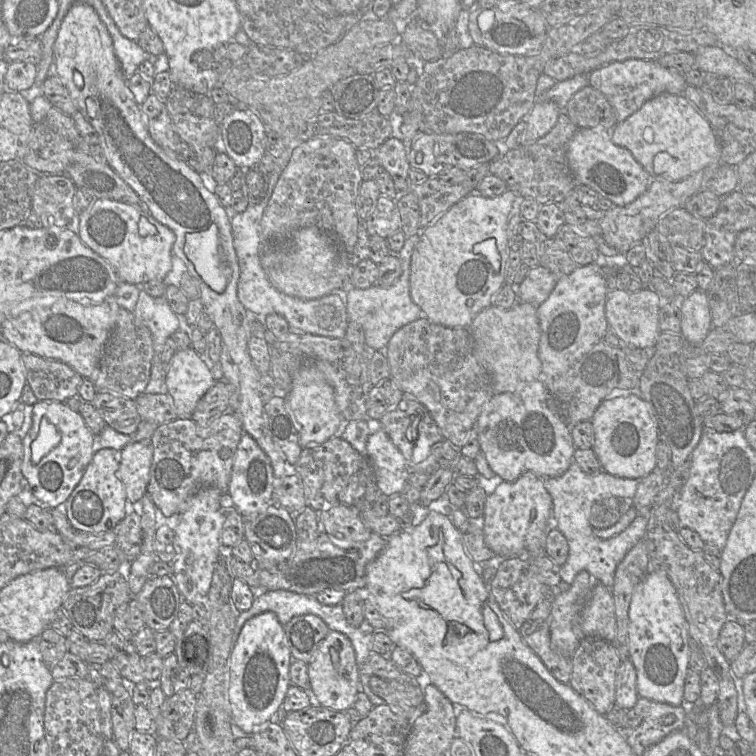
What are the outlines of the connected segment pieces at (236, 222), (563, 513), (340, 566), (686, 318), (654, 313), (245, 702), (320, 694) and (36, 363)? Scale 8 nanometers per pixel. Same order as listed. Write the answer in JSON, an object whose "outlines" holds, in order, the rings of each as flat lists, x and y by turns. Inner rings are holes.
{"outlines":[[[269,187,258,204,248,205,245,211,230,217,234,249,240,270,237,287,240,302,251,316,256,318,264,318,270,314,281,315,288,321,292,333,310,333,331,338,345,338,348,315,346,305,338,294,329,294,321,298,306,300,280,292,268,280,261,265,262,244,260,241,261,219,273,193,268,189]],[[572,461,562,475,543,478,544,487,552,498,553,525,562,532,569,546,568,558,560,569,562,582,570,586,579,572,586,571,593,580,612,590,618,564,639,540,645,539,649,512,647,509,639,510,635,519,624,531,611,538,602,539,594,535,590,524,591,507,596,501,610,496,631,501,639,482,638,479,617,477,604,470,589,475,583,472,575,461]],[[320,532,313,541,297,539,297,545,293,553,283,562,274,567,260,567,256,564,259,575,259,583,263,589,268,590,289,590,292,592,314,596,325,589,334,589,344,592,351,592,355,589,366,586,365,572,367,565,384,549,386,539,374,532,368,539,358,543,346,543,352,545,348,548,341,548,330,541,325,532]],[[697,289,680,300,681,334,688,345,699,345,713,329,707,292]],[[643,287,636,292,620,289,608,291,605,300,605,316,609,328,614,331,620,342,627,347,654,349,660,334,659,310,662,303,661,296,647,287]],[[262,612,244,623,234,646,232,642,230,655,227,695,231,724,233,722,245,733,252,734,270,723,291,685,289,668,292,660,284,627,274,612]],[[329,631,308,663,311,705,333,710,346,710,353,705,360,686,359,667,349,638,341,632]],[[22,353,26,381,39,401,65,401,79,394,84,377,59,360]]]}

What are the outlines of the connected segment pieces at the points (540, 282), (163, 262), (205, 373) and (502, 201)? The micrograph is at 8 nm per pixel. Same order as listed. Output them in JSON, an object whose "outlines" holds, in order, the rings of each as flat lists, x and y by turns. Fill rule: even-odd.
{"outlines":[[[537,265,530,268,520,284,511,283,518,302,539,307,550,295,558,279,547,268]],[[96,199,89,208,78,215,78,224,80,239,112,265,120,282,142,285,152,280,163,281,172,269,175,235,149,213,148,207,141,209,111,199]],[[192,347,176,352,166,374,166,392,173,398,177,418,192,419,199,400,215,382,211,370]],[[507,189,499,196,488,198,471,192,419,233,411,258,410,295,429,321,446,327,469,328,480,311,493,305,495,294,505,284,509,256,508,218,515,194]]]}

